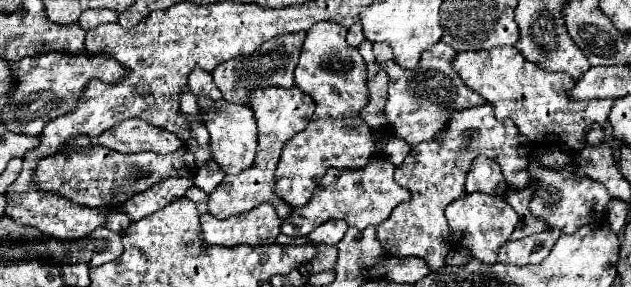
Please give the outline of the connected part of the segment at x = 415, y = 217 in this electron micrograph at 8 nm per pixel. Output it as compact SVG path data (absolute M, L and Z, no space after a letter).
M489 104L469 108L465 112L453 112L447 130L441 134L441 140L413 146L403 166L395 170L395 182L411 192L411 200L399 204L391 212L389 220L377 226L377 240L383 244L385 254L397 258L417 256L433 270L441 268L445 264L445 256L453 250L451 228L443 212L447 204L465 196L465 176L473 158L477 154L493 158L503 170L505 184L509 188L523 190L531 184L529 150L529 140L517 132L517 126L511 120L499 122Z

